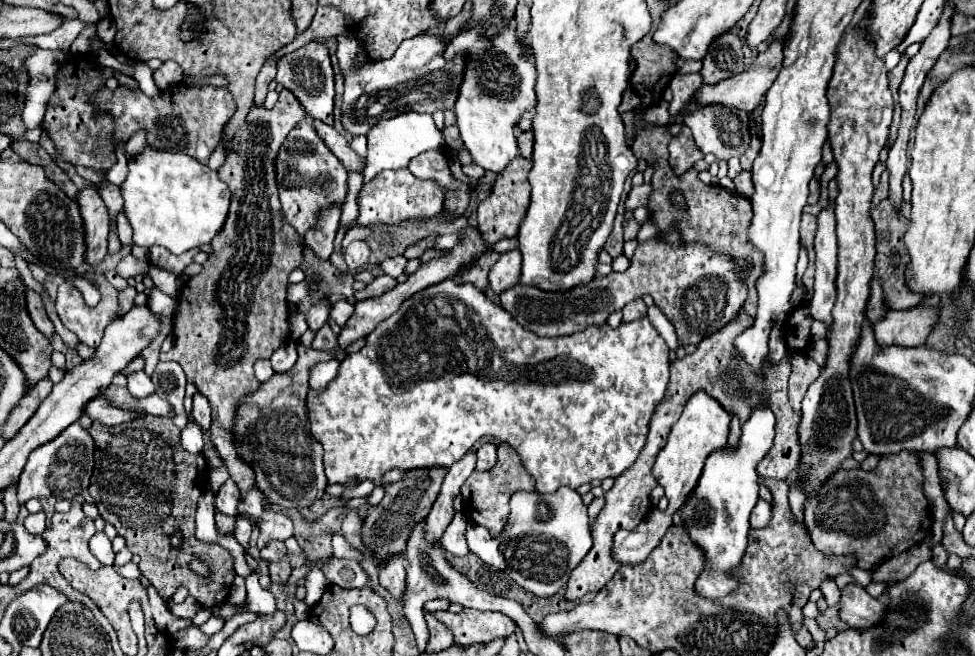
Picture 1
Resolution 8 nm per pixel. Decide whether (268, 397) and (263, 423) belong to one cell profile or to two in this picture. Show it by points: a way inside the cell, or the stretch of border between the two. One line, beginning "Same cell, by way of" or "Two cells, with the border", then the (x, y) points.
Same cell, by way of (267, 410)

